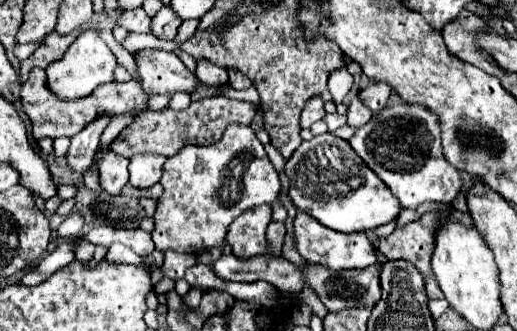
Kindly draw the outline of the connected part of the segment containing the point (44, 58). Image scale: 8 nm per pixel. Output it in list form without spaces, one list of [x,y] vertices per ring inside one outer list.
[[[81,29],[74,30],[69,33],[69,35],[65,35],[65,37],[59,35],[59,33],[49,33],[49,37],[45,37],[45,39],[39,43],[37,51],[35,51],[29,59],[25,59],[25,61],[21,63],[21,83],[27,81],[25,77],[29,77],[29,71],[31,71],[33,67],[47,69],[49,63],[61,59],[63,53],[67,51],[67,47],[71,45],[71,41],[74,41],[82,31]]]

